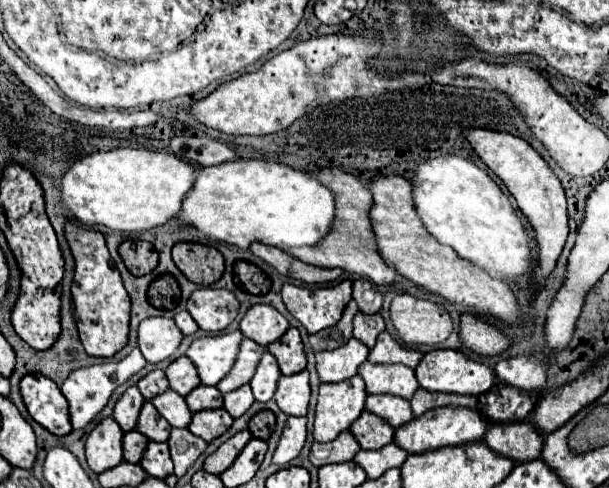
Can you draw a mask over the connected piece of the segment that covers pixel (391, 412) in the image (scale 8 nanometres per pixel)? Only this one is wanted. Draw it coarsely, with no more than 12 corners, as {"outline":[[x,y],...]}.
{"outline":[[369,395],[365,409],[393,429],[414,417],[409,401]]}

